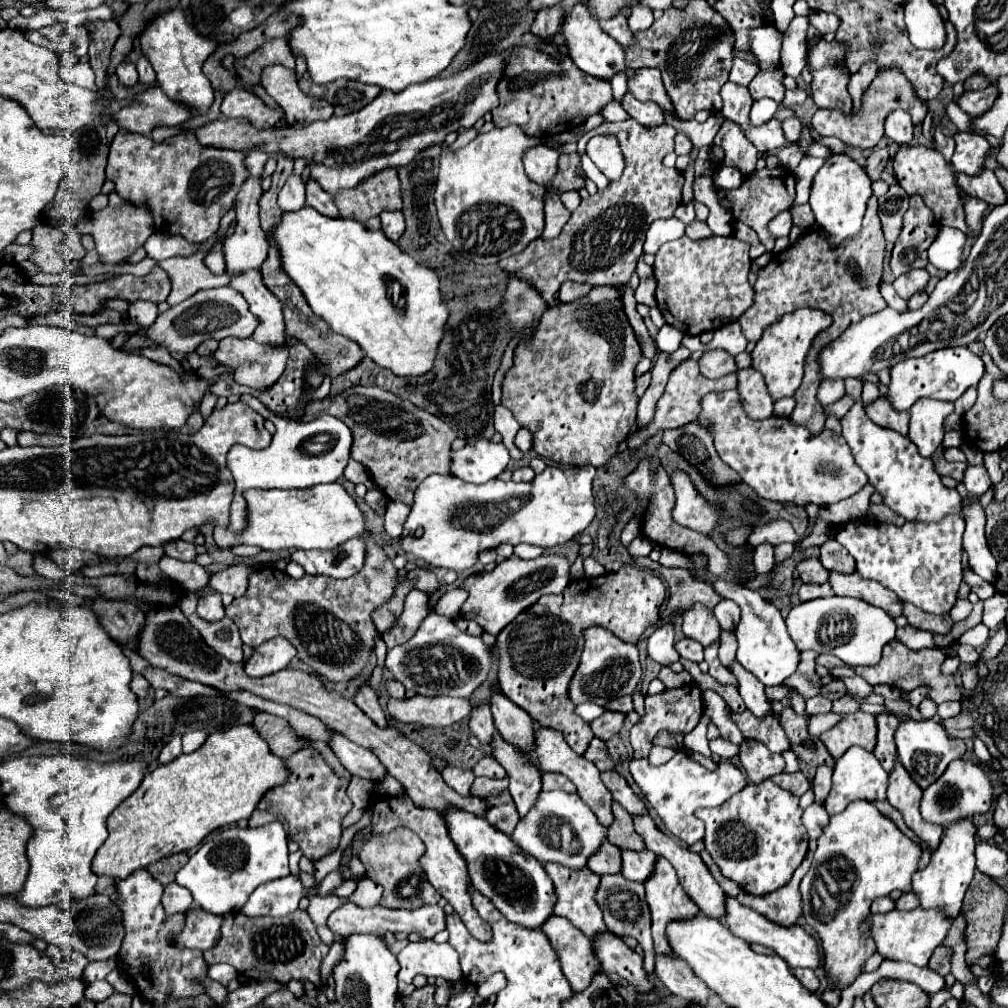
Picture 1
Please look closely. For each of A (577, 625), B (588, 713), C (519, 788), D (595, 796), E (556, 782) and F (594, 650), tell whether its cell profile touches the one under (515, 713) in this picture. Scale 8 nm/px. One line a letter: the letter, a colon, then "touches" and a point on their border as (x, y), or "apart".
A: touches (515, 703)
B: apart
C: touches (512, 744)
D: touches (534, 736)
E: apart
F: apart

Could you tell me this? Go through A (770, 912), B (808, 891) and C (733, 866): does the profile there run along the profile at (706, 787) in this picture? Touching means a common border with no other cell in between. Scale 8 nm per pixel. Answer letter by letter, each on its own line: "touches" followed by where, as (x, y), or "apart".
A: apart
B: apart
C: touches (713, 807)

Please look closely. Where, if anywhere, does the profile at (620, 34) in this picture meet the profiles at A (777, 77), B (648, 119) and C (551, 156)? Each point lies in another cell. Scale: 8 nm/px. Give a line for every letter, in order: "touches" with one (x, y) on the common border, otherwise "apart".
A: apart
B: apart
C: apart

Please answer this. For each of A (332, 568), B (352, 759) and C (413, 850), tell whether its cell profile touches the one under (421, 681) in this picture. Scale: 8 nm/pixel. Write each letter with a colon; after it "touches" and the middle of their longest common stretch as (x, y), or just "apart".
A: apart
B: apart
C: apart

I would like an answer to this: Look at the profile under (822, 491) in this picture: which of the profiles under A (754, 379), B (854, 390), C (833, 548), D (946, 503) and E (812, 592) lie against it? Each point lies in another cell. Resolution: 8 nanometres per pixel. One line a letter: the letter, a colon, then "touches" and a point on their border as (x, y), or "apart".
A: touches (745, 411)
B: apart
C: apart
D: touches (853, 458)
E: apart

